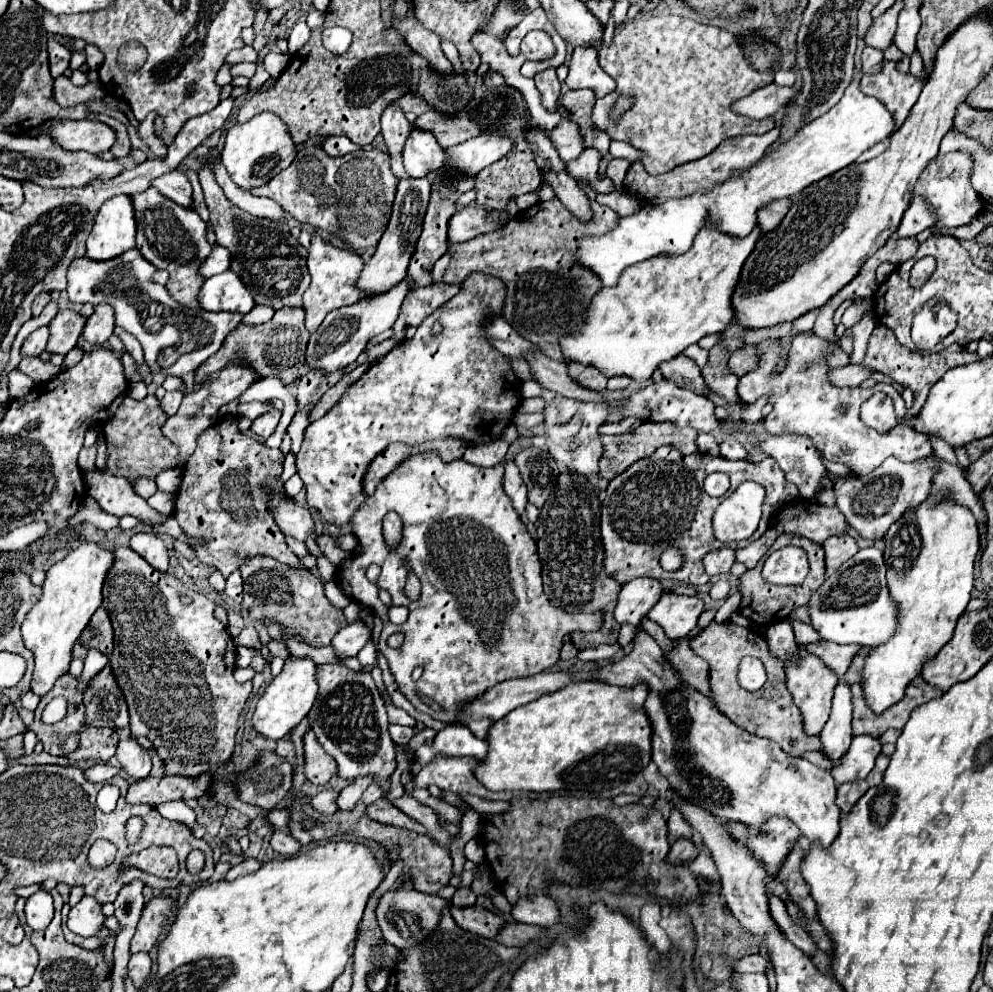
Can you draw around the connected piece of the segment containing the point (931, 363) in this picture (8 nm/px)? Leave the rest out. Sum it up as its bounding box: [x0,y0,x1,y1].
[865,324,977,418]

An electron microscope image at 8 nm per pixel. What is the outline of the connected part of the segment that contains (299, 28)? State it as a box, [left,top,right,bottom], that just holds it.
[287,24,311,54]

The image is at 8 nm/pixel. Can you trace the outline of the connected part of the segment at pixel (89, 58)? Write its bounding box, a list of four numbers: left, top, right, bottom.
[85,45,103,70]

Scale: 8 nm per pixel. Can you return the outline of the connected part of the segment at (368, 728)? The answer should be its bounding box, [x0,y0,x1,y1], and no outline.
[307,664,397,782]

